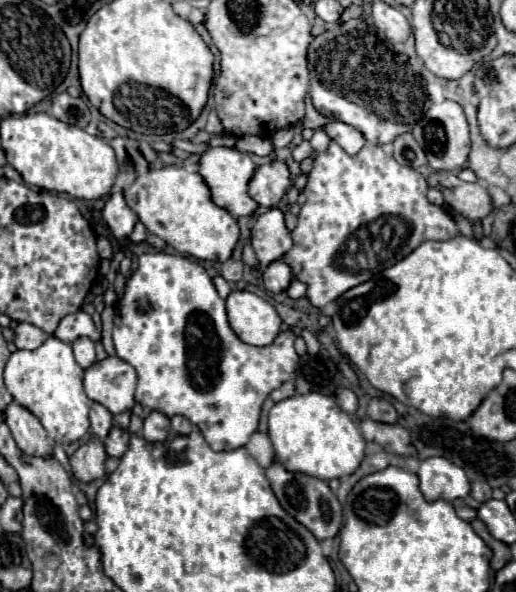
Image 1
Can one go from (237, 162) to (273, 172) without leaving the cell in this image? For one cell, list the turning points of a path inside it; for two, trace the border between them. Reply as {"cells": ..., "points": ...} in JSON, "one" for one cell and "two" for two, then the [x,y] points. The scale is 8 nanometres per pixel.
{"cells":"two","points":[[257,167],[249,184],[249,194],[252,196],[252,199],[256,200],[259,206]]}

